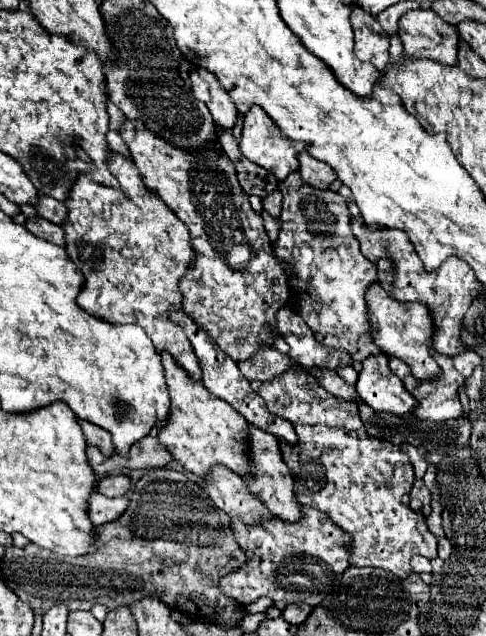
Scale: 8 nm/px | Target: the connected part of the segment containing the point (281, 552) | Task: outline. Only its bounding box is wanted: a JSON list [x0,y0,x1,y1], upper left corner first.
[220,507,352,611]

